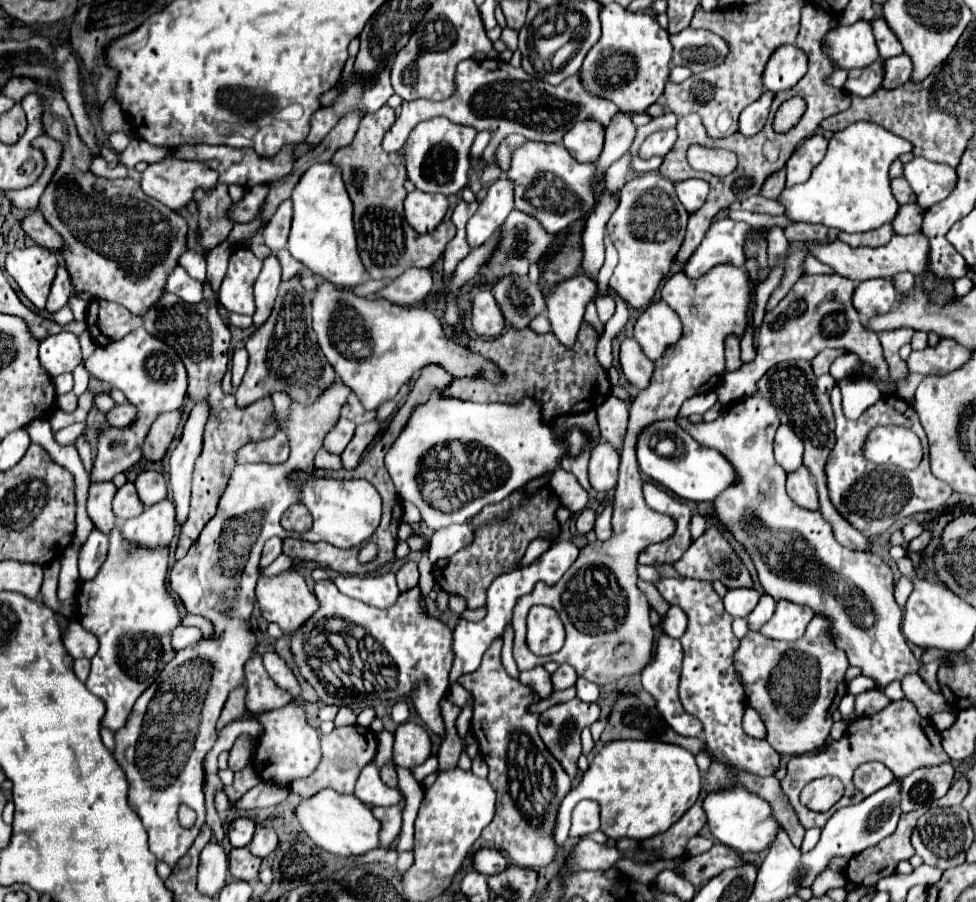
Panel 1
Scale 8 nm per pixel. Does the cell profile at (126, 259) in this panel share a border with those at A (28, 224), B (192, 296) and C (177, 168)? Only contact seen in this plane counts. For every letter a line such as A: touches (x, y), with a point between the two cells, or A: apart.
A: touches (53, 228)
B: touches (169, 276)
C: touches (156, 199)

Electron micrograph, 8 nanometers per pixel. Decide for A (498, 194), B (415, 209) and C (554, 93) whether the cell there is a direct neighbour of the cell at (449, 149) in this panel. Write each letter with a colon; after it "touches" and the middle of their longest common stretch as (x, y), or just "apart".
A: apart
B: touches (432, 192)
C: touches (435, 117)

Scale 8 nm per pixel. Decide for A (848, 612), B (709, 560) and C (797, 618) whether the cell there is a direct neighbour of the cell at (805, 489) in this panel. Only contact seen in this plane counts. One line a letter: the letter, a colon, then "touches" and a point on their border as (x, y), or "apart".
A: touches (794, 501)
B: apart
C: apart

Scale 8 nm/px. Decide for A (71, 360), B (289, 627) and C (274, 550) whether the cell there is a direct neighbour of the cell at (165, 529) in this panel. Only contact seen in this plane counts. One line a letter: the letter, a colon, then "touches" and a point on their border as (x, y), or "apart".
A: apart
B: apart
C: apart

